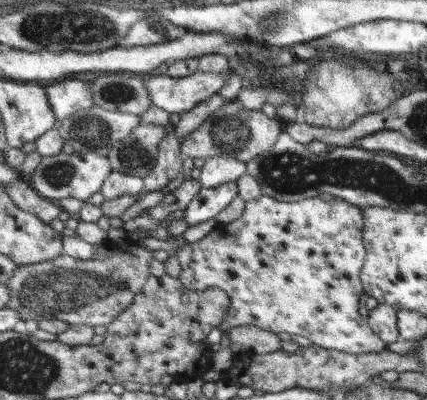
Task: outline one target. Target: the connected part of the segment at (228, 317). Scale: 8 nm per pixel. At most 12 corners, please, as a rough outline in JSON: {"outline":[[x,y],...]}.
{"outline":[[319,196],[247,201],[174,252],[189,291],[350,354],[363,212]]}

